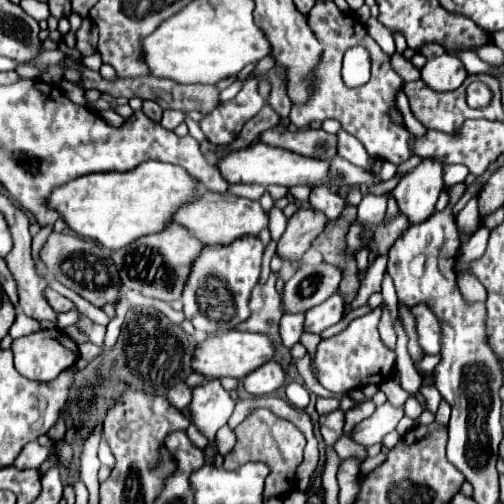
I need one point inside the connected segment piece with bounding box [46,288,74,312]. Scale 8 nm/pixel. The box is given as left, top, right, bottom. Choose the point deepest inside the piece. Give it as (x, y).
(59, 303)

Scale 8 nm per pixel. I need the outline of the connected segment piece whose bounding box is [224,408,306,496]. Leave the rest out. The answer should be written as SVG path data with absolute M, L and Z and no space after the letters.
M258 408L252 416L248 416L236 430L234 430L238 442L234 450L224 458L226 470L236 470L244 466L246 462L264 462L270 468L270 474L266 478L266 490L264 496L282 496L286 492L292 492L294 488L294 472L298 464L302 462L302 450L304 450L304 436L302 432L290 424L288 420L276 416L270 408Z

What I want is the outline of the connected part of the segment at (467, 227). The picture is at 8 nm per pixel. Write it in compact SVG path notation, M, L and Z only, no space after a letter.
M472 196L470 202L464 206L464 210L456 216L456 224L458 224L458 230L464 230L464 232L476 232L478 228L478 220L480 220L480 214L478 214L478 196Z

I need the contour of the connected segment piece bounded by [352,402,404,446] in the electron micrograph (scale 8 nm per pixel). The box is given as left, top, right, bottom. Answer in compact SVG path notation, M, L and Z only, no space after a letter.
M384 402L382 406L376 408L376 412L362 420L354 432L352 432L352 440L362 444L362 446L370 446L376 442L382 442L382 438L392 432L396 428L396 424L400 422L400 418L404 416L404 406L392 406L390 402Z

